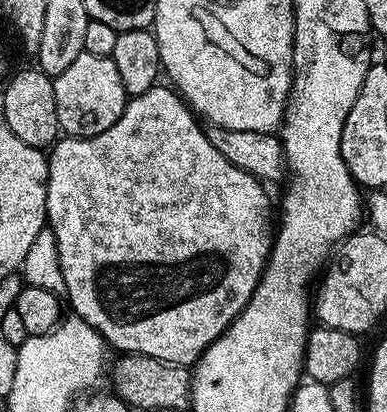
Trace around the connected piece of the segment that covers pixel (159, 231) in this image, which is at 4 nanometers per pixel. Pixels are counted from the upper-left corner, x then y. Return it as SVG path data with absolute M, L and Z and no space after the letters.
M156 84L143 94L128 101L123 114L113 124L92 138L63 136L50 147L47 158L47 226L57 236L57 252L61 260L61 276L65 280L65 298L71 301L74 317L85 320L107 343L123 354L144 354L162 362L175 362L190 367L222 336L231 321L245 308L247 301L259 286L259 277L267 266L273 241L271 202L267 199L264 183L249 172L237 168L213 144L209 144L206 129L197 121L191 106L174 89L166 90Z

